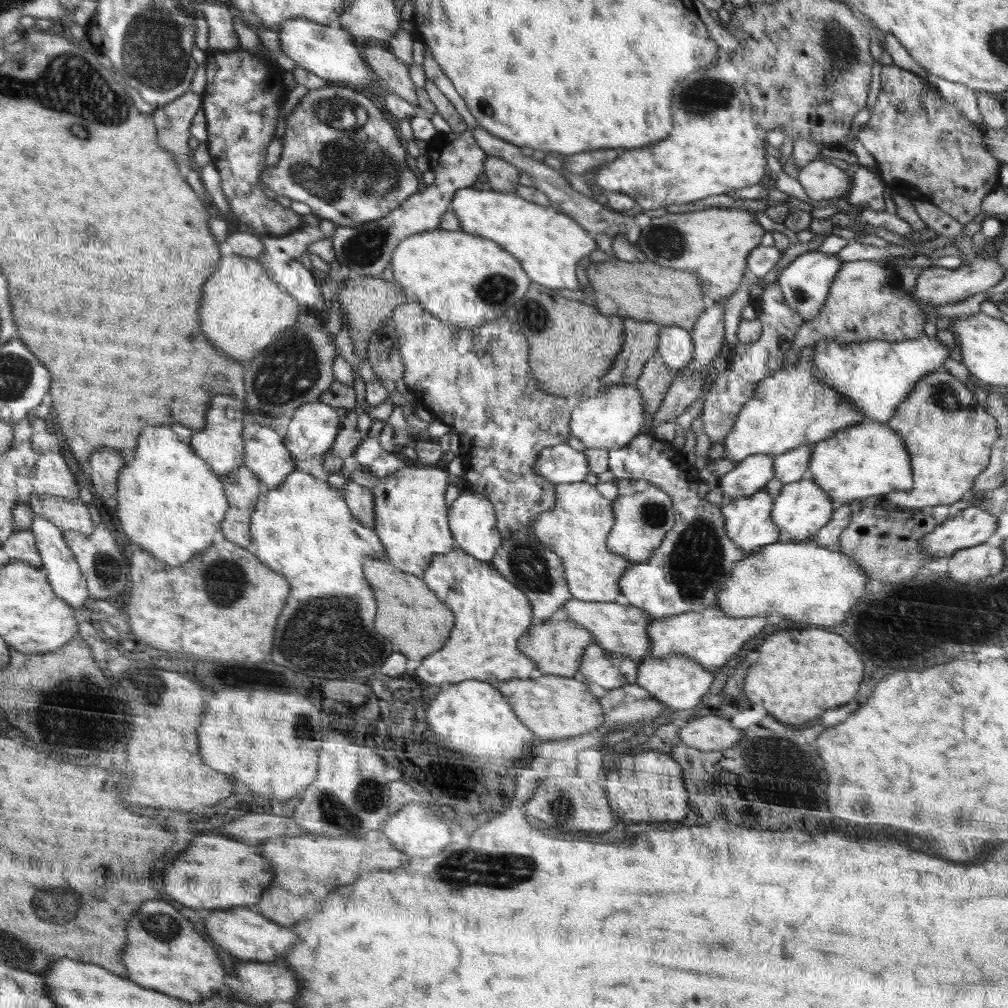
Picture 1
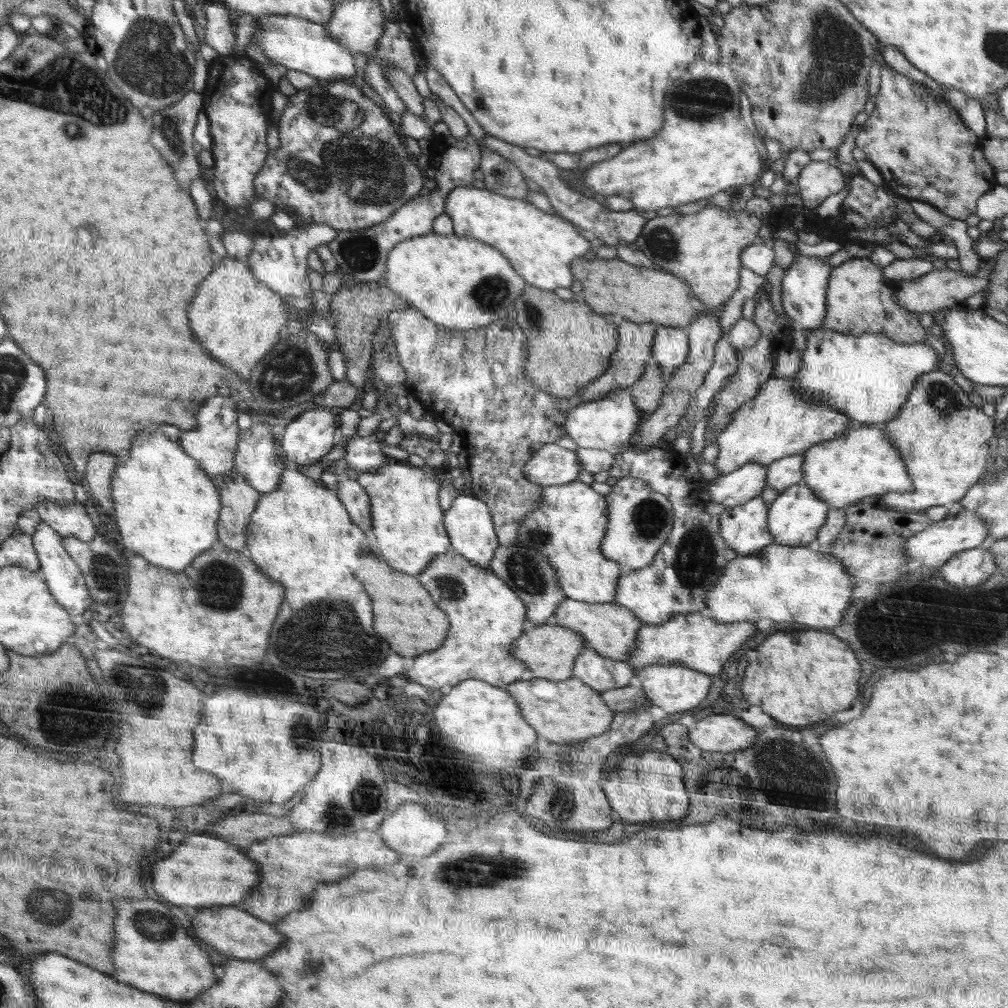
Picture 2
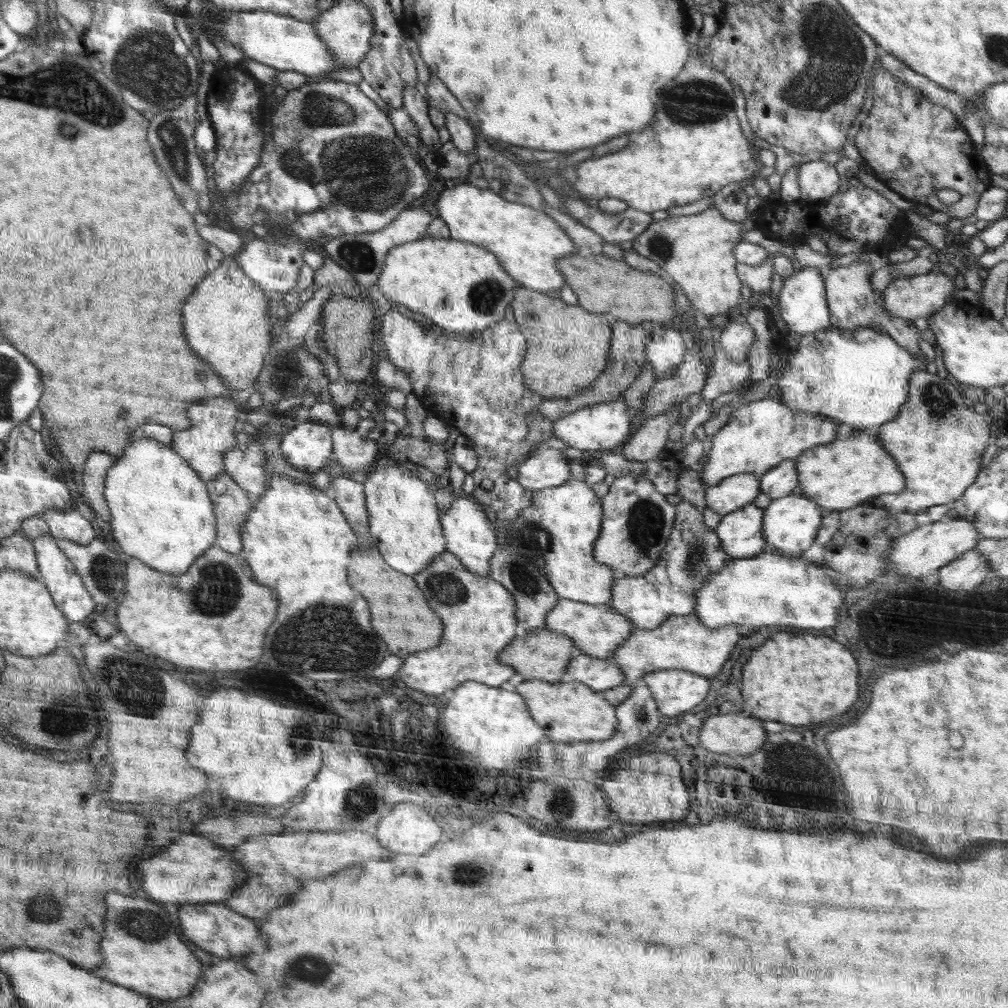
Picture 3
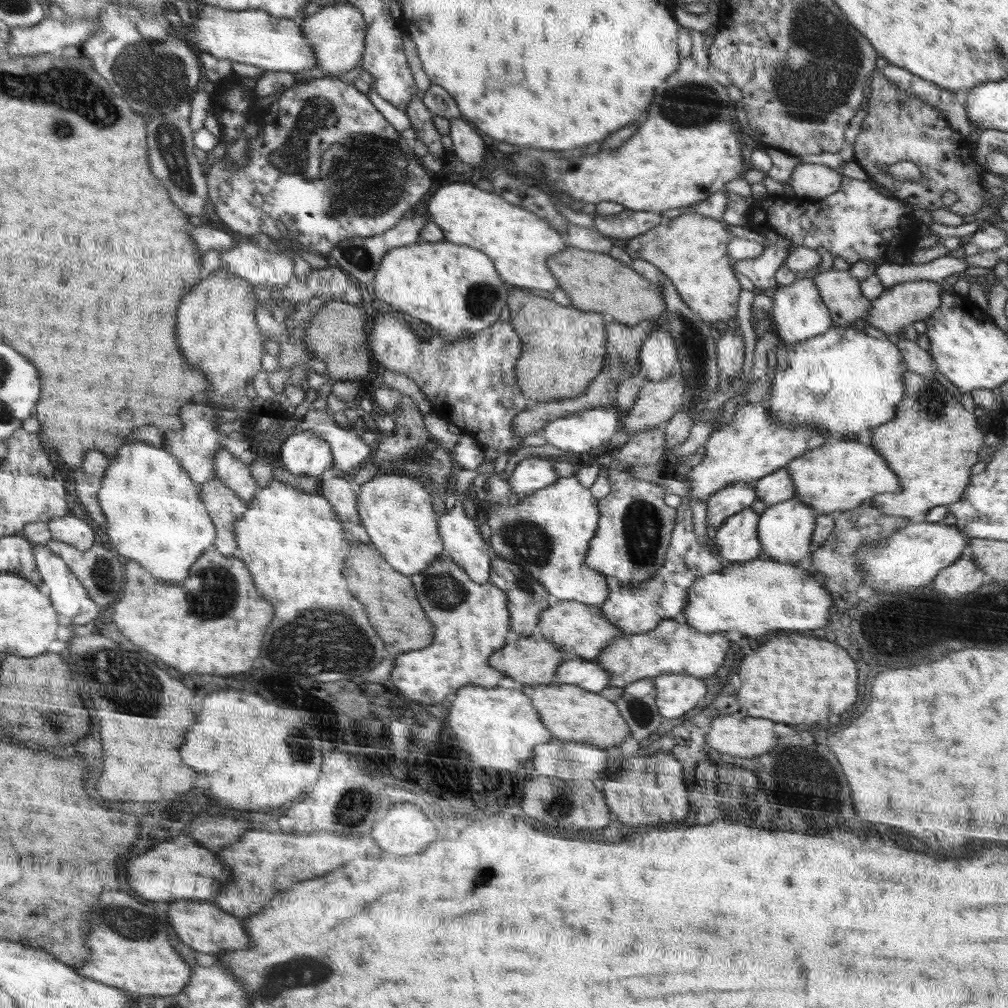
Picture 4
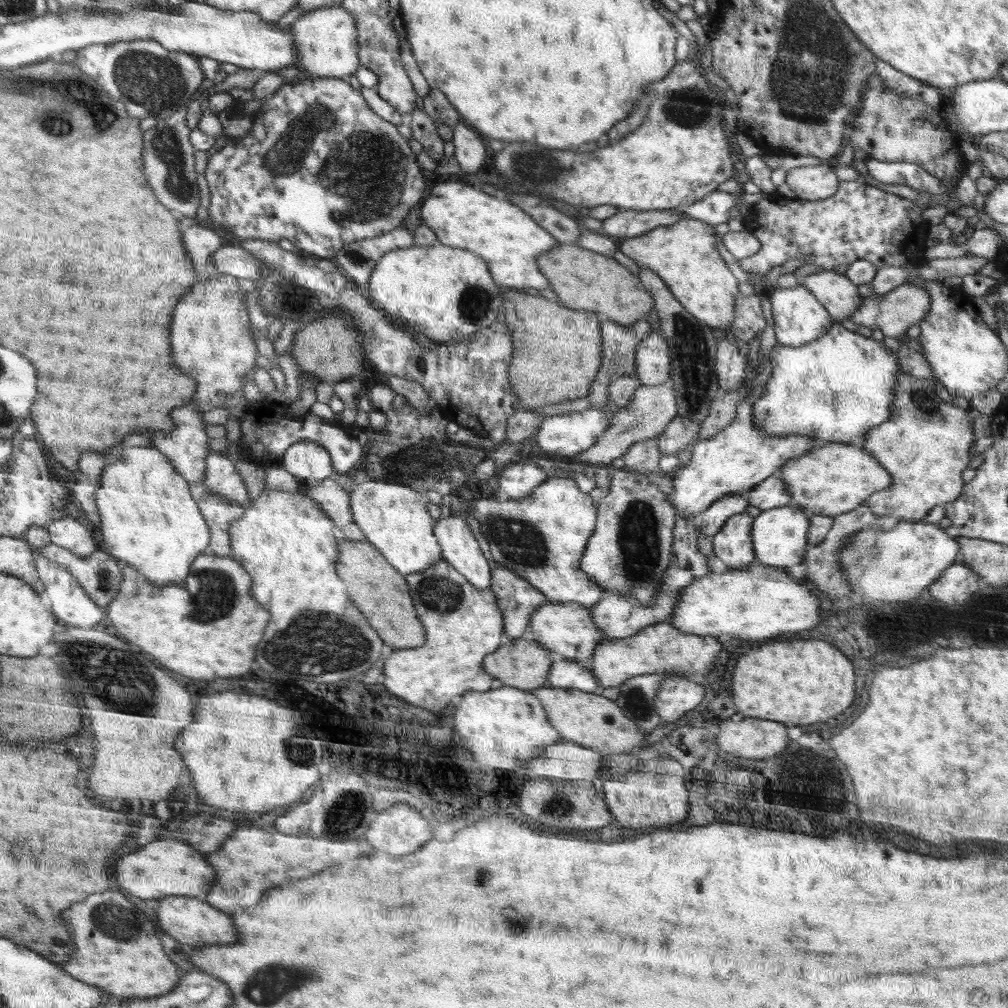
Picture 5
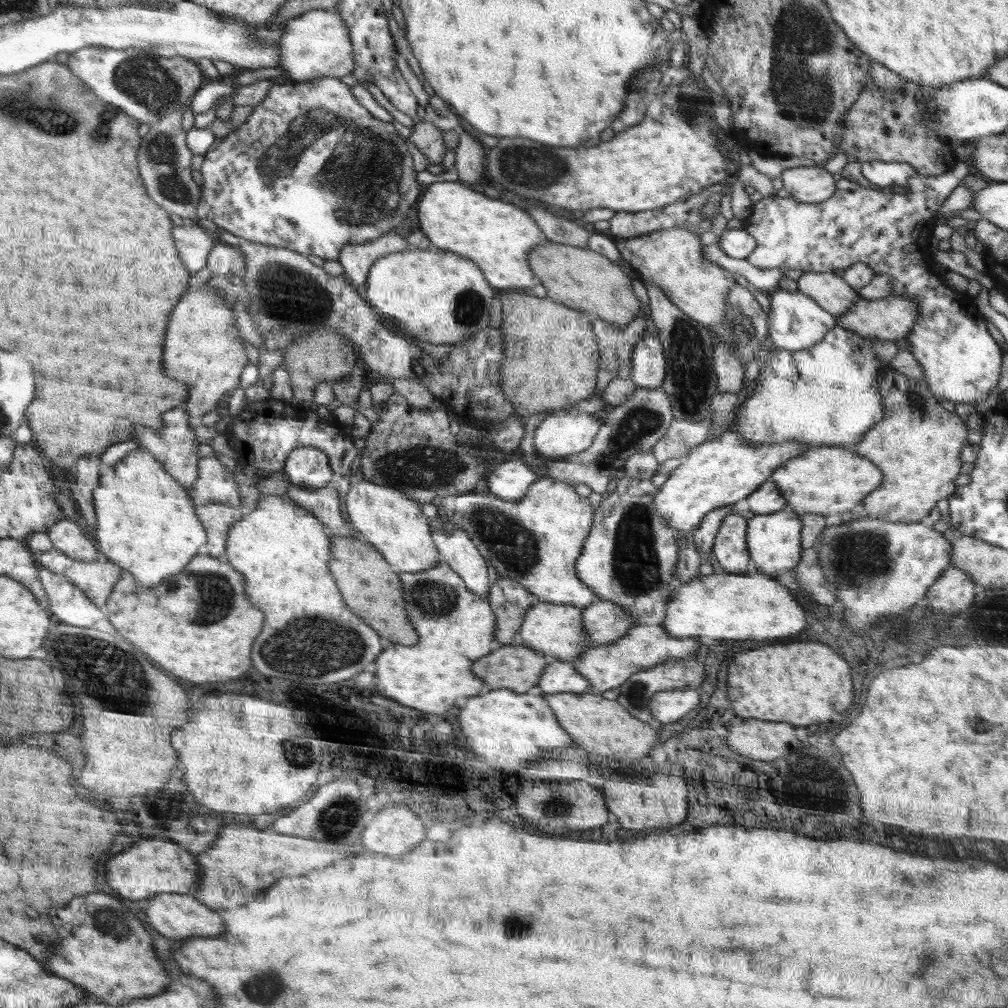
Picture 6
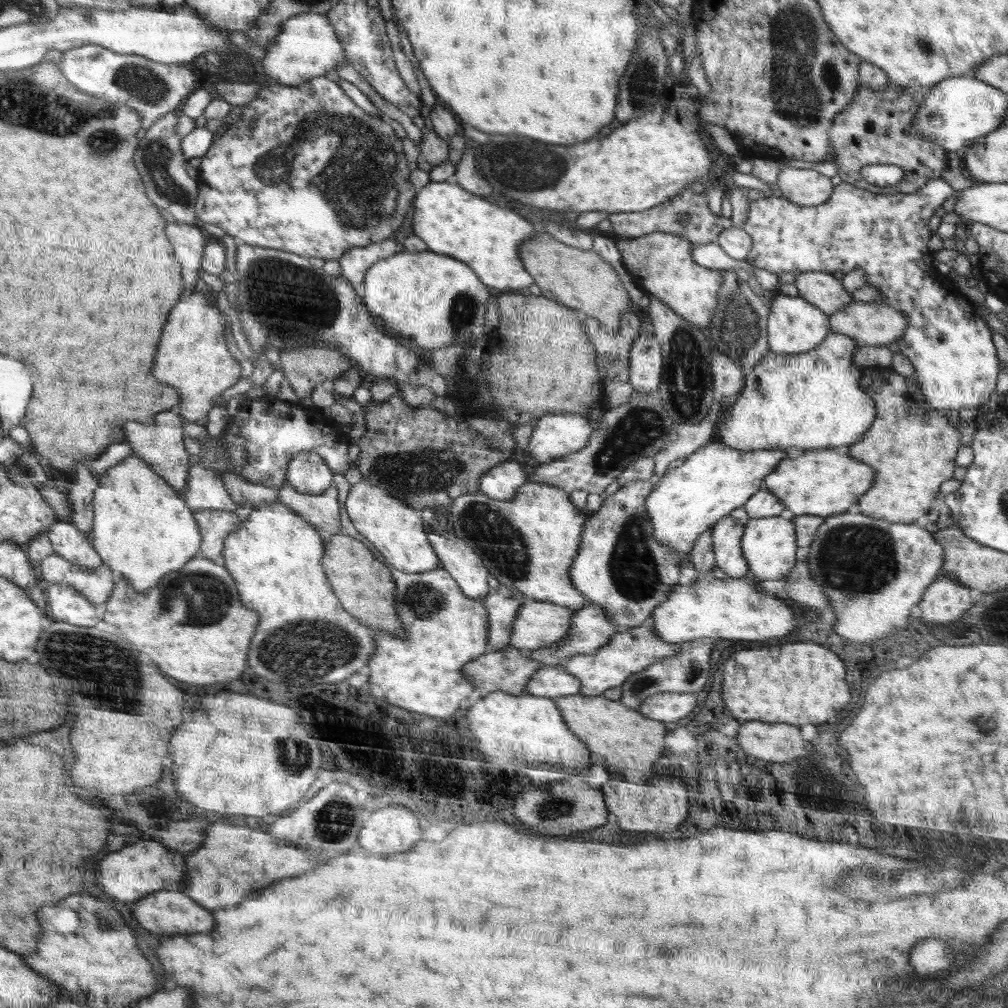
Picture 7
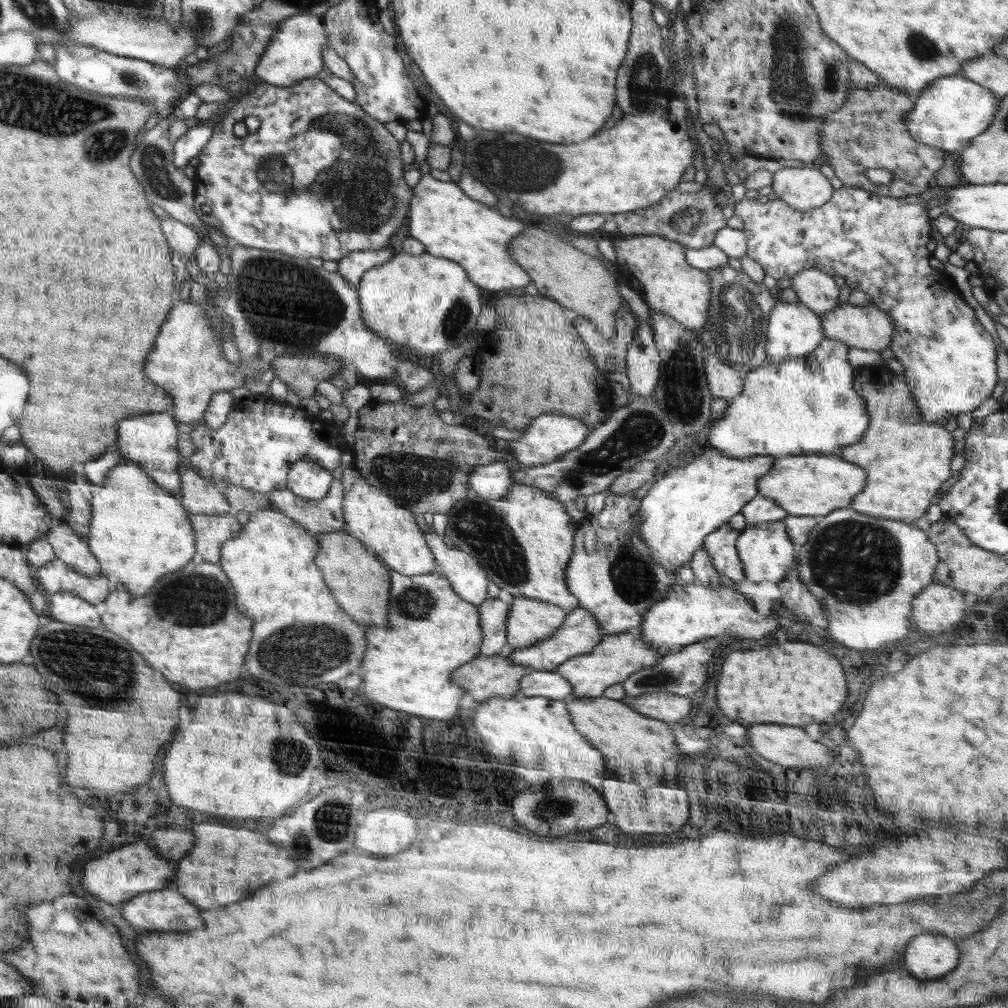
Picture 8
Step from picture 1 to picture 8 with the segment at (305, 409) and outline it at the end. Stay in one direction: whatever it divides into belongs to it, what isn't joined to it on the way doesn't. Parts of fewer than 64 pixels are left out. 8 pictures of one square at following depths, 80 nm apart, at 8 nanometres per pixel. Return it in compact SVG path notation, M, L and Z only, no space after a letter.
M301 459L291 466L287 489L308 500L321 500L331 490L332 474L327 467L310 459Z

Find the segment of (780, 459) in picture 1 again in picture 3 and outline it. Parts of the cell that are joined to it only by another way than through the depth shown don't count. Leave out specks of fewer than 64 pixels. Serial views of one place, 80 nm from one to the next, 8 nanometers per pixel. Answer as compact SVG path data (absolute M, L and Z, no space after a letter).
M788 458L778 466L773 466L759 476L759 481L762 494L772 499L788 496L799 486L795 459Z

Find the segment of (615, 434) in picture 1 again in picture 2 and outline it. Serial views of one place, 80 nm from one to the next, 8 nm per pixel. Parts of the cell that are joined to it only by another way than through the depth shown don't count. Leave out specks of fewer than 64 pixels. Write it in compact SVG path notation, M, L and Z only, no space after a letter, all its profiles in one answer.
M631 387L611 392L600 400L580 403L567 413L567 435L582 448L607 450L620 454L626 449L639 430L639 409L634 404Z

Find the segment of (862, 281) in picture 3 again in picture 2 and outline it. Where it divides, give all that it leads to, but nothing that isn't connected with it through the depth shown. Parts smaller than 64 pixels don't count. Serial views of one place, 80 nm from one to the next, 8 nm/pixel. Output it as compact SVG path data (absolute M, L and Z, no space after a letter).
M868 257L852 259L835 266L827 284L824 325L818 329L852 336L876 333L902 344L925 341L926 331L919 322L920 314L910 313L896 303L893 290L897 282L883 280L881 270L882 267L872 263Z

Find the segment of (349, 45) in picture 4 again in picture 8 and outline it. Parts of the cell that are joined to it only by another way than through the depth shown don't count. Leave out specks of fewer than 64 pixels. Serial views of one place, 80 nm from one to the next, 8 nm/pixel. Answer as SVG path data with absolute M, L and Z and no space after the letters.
M298 14L287 18L279 26L279 32L271 38L267 49L259 58L255 74L264 82L274 86L290 86L295 82L314 77L322 72L323 48L330 47L327 41L326 24L322 17Z

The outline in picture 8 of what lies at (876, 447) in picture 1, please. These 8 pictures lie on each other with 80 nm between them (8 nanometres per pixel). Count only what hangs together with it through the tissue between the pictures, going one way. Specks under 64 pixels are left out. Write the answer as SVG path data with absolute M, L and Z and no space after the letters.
M833 453L787 455L776 458L772 468L758 481L758 494L771 498L792 516L823 517L844 508L866 486L866 470Z

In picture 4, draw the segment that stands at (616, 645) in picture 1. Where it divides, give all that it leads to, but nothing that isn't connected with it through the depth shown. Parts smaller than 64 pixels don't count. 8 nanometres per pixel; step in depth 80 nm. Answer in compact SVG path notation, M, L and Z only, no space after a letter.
M559 601L550 605L540 616L538 624L543 638L561 646L561 650L574 650L580 658L586 660L596 660L605 646L624 636L623 632L601 613L598 605L578 601Z

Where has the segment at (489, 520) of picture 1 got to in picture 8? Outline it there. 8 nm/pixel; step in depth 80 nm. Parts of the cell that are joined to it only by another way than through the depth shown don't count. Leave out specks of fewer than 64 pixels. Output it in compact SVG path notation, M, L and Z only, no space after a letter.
M430 530L427 534L427 541L438 563L436 572L448 579L460 598L476 607L483 604L488 594L486 592L488 578L484 569L472 556L449 544L434 530Z

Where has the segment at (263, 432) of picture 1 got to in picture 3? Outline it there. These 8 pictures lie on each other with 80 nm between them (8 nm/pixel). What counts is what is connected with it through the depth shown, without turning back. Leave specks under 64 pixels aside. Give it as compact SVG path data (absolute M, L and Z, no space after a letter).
M239 435L239 445L226 452L224 473L230 474L239 483L252 501L256 501L266 492L270 482L264 476L262 466L266 464L266 454L258 444L258 436Z

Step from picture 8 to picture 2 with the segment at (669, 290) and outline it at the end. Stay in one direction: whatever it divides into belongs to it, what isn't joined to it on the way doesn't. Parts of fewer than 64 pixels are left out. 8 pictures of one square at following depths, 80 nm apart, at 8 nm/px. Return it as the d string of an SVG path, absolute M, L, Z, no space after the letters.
M711 205L689 214L648 219L640 236L631 244L659 268L681 278L704 306L704 313L718 312L739 288L740 253L759 240L761 220L746 209L726 212Z

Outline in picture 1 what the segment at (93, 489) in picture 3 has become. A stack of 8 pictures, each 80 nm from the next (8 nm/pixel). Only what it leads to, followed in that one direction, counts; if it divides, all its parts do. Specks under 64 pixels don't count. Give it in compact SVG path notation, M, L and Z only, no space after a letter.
M99 449L91 456L90 480L96 490L96 503L111 508L118 505L118 480L120 472L126 468L120 450Z

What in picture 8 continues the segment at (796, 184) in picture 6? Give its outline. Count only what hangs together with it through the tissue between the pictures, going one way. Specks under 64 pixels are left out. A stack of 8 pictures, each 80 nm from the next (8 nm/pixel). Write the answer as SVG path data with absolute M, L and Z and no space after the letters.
M782 167L773 172L772 192L794 210L810 210L828 202L832 185L815 168Z

